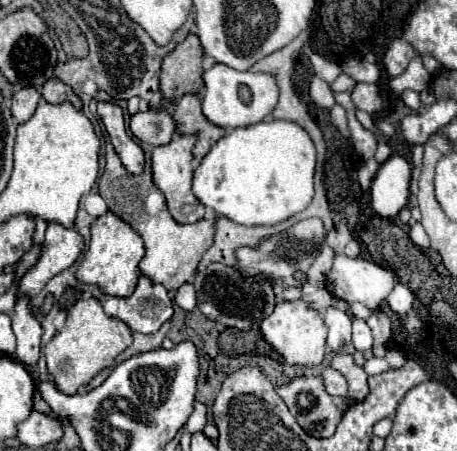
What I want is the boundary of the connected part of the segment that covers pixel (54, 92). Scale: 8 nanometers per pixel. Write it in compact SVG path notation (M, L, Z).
M53 79L53 81L47 81L43 87L41 87L41 95L47 103L53 103L53 105L59 105L59 103L65 103L69 101L75 109L81 109L81 101L79 97L73 93L73 89L65 83L61 83L59 79Z

